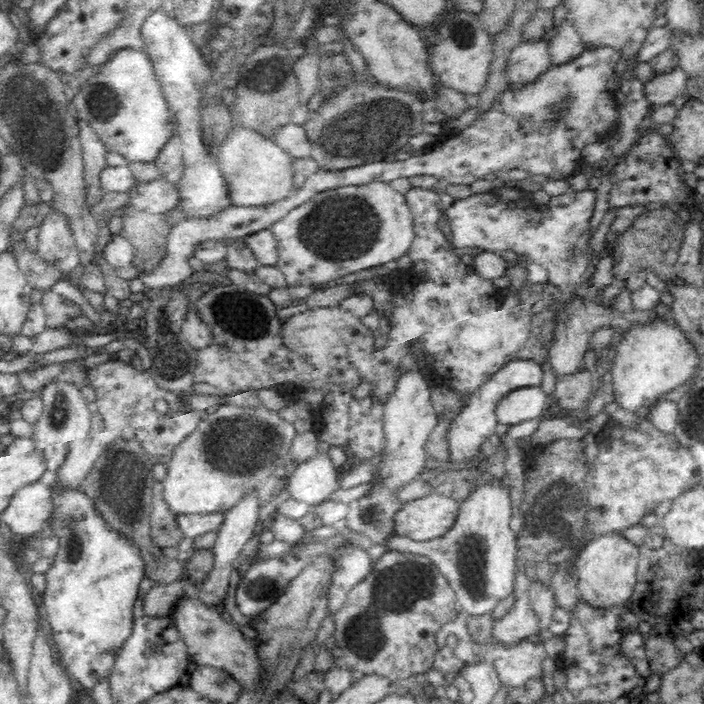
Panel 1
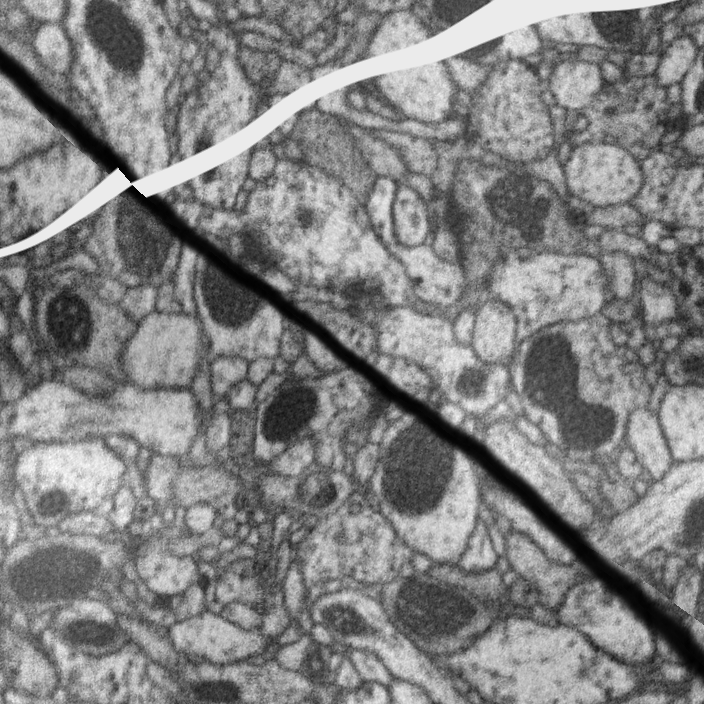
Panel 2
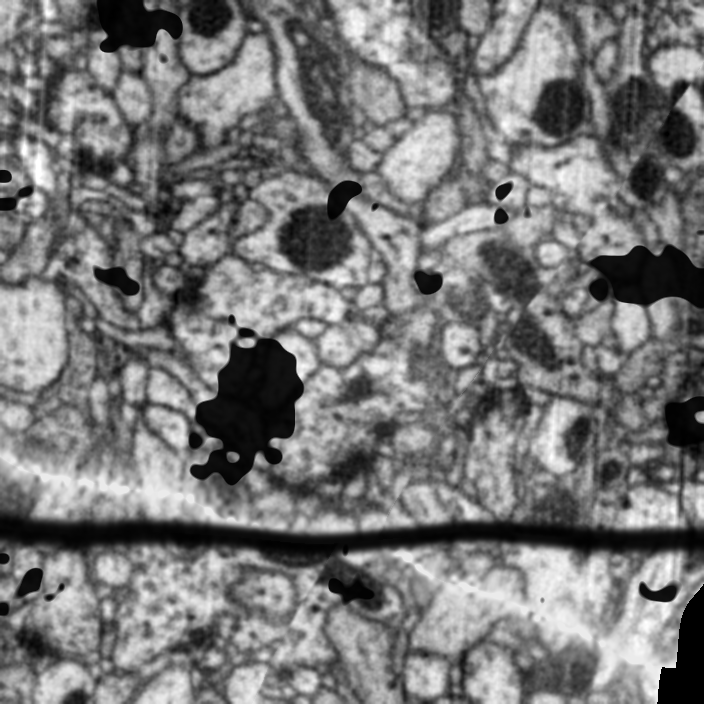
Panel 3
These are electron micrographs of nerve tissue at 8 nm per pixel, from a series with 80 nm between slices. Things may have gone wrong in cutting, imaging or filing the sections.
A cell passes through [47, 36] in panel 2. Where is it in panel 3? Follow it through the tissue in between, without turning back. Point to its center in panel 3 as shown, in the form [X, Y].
[131, 94]

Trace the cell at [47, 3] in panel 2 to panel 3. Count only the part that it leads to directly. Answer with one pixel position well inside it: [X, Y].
[102, 62]

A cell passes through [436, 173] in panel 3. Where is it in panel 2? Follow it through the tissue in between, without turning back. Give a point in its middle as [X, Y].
[166, 348]

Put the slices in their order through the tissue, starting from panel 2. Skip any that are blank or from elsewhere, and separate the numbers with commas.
2, 1, 3

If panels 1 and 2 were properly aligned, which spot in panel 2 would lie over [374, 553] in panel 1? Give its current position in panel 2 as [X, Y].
[510, 391]

